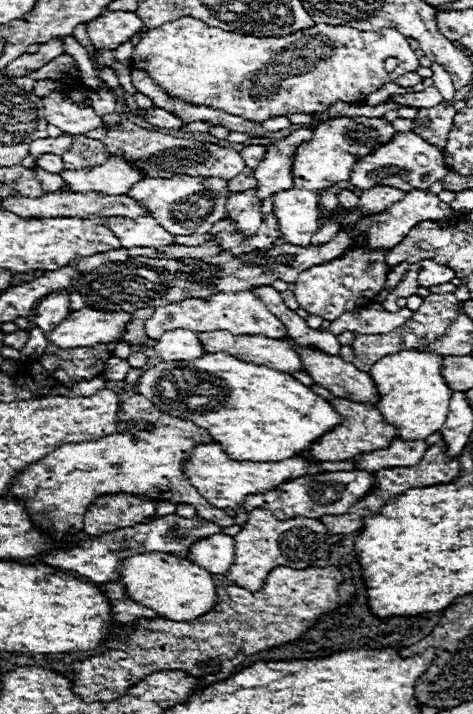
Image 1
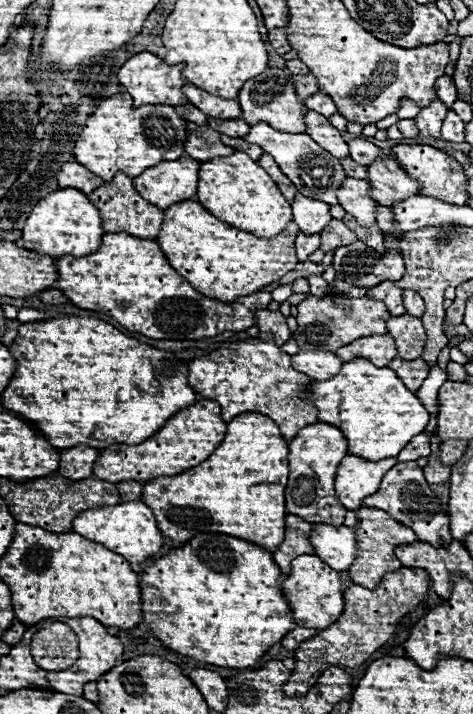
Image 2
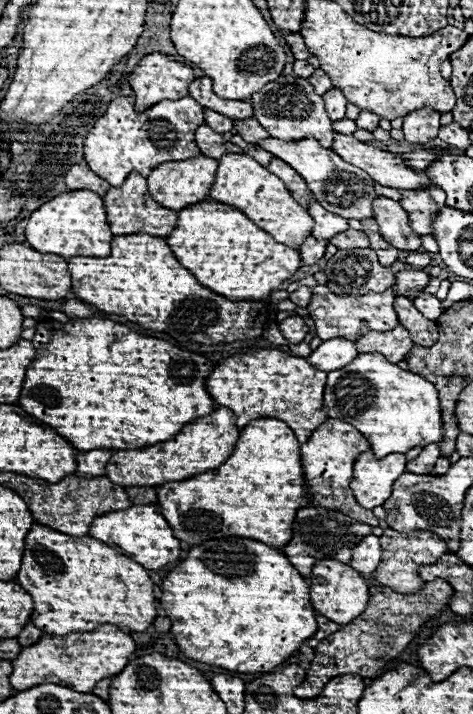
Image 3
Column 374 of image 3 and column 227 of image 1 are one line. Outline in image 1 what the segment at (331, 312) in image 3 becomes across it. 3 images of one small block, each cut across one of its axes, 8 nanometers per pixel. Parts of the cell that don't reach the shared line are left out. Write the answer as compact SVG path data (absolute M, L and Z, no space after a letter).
M250 290L244 292L216 292L210 298L186 298L182 302L174 302L168 306L160 306L154 310L152 318L144 322L144 330L148 338L158 338L166 330L192 330L192 332L214 332L214 330L230 330L230 334L266 334L268 338L284 338L284 324L268 312L264 302L256 298Z

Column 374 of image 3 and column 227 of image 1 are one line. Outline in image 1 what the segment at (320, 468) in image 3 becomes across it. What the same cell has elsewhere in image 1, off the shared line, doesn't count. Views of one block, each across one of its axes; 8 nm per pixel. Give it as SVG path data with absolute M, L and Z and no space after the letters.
M142 394L130 396L120 404L118 410L120 422L148 422L152 428L148 430L126 430L115 432L104 438L96 438L92 442L78 444L62 444L52 454L40 458L22 470L14 482L10 482L10 490L6 498L18 498L24 502L42 502L60 512L60 526L54 526L52 534L56 540L66 540L82 532L84 514L88 506L104 494L136 494L148 496L151 500L172 502L172 504L192 504L196 508L196 516L206 522L218 522L218 526L232 526L234 518L226 516L224 510L212 508L200 492L184 478L180 466L182 458L190 454L196 444L214 444L210 434L192 422L184 422L170 414L160 412L150 400Z

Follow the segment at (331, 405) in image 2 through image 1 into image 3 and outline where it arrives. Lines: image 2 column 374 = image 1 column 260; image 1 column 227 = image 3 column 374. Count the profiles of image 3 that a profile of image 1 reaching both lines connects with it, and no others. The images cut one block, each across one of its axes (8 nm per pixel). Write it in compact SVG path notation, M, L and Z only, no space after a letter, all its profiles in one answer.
M358 354L356 362L328 374L324 410L330 418L344 420L360 430L376 458L406 454L408 450L442 440L442 412L438 390L426 378L390 364L382 354Z

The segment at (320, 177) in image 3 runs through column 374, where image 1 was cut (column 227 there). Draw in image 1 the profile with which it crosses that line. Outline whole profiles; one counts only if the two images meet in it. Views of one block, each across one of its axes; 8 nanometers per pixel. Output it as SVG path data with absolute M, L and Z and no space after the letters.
M176 174L172 178L144 178L136 182L126 196L134 198L146 206L148 214L158 220L172 236L206 234L210 226L226 216L226 200L230 192L226 190L226 180L220 178L192 178L186 174Z

